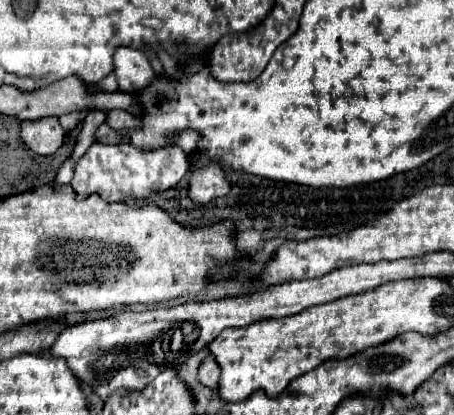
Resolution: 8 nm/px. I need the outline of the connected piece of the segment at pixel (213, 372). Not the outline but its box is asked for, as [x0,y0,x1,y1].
[197,357,219,391]

